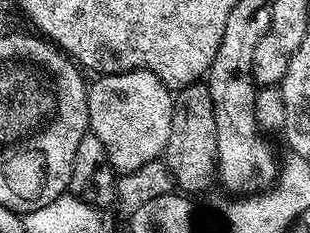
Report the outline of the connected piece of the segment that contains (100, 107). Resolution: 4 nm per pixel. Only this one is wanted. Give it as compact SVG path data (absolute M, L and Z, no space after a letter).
M148 70L98 75L95 80L89 84L86 93L90 131L104 141L104 149L115 172L135 171L140 165L155 162L169 147L175 130L171 88Z

